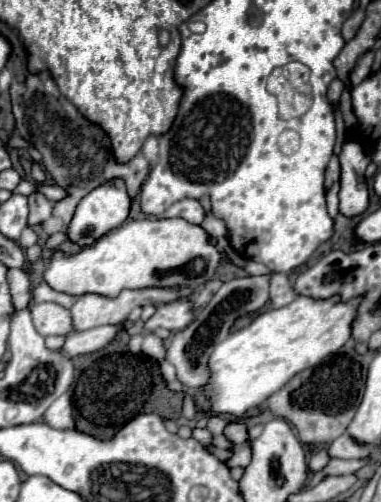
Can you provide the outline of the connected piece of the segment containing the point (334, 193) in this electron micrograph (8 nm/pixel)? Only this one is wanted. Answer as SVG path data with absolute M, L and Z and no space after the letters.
M334 183L328 189L328 213L330 213L330 217L338 215L338 189L340 189L340 183Z

